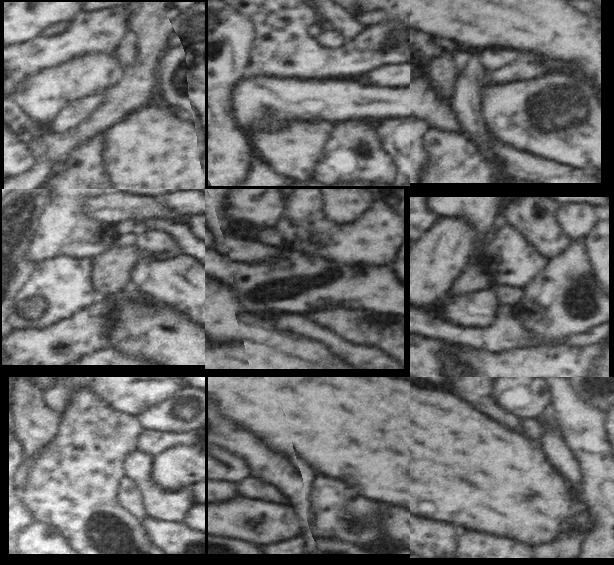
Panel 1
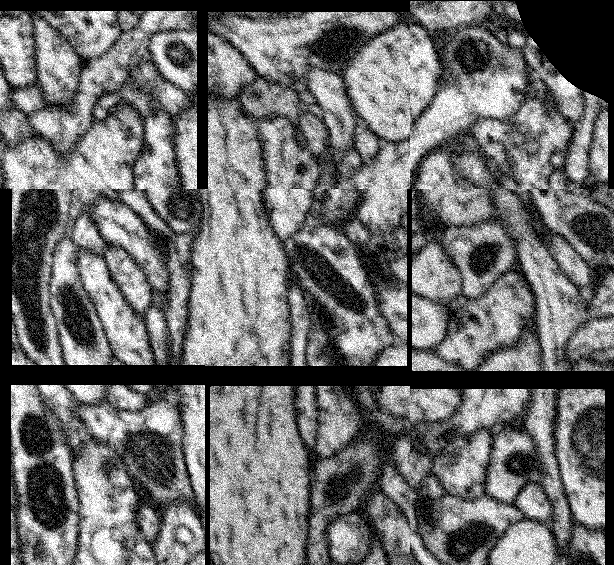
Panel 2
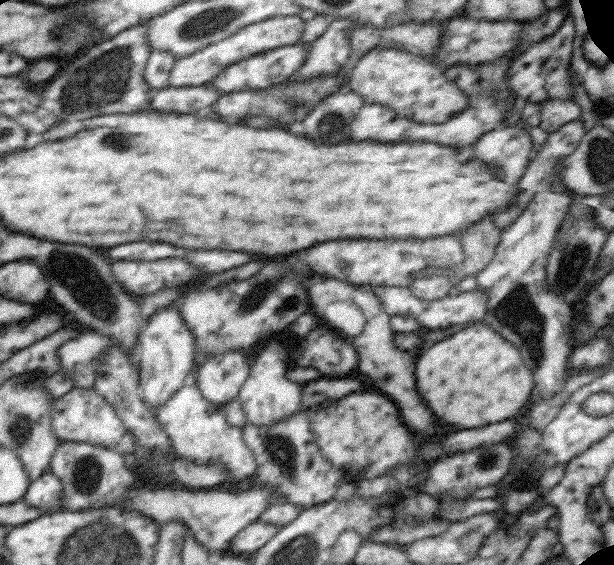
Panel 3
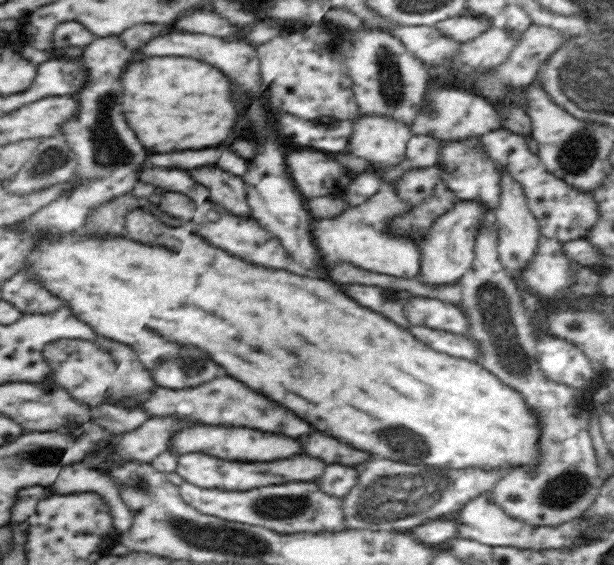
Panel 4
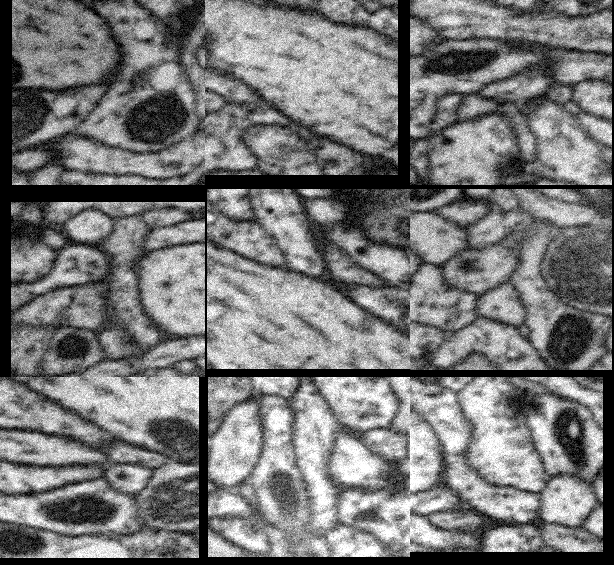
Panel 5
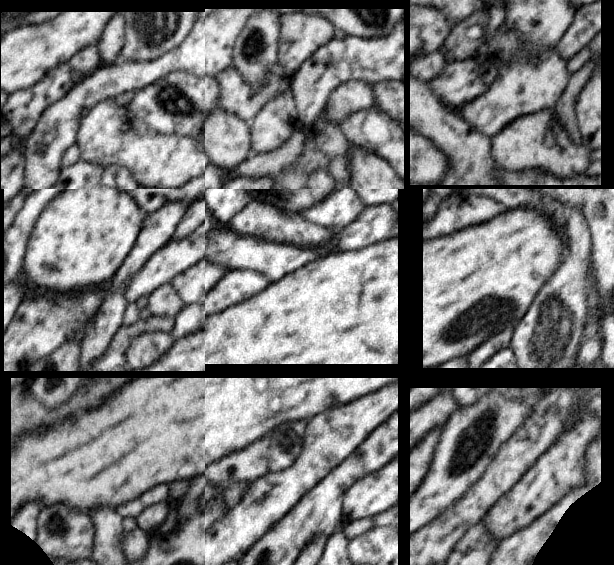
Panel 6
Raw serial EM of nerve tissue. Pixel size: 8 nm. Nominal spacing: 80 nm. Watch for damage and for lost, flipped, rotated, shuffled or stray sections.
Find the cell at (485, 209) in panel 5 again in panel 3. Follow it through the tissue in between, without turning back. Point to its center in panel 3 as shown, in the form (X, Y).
(248, 541)

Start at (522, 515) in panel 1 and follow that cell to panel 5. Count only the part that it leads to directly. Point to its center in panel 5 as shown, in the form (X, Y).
(295, 341)

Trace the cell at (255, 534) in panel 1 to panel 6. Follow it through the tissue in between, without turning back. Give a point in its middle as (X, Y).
(369, 497)

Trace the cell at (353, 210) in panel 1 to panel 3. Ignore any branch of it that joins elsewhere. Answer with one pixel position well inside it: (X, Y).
(267, 397)

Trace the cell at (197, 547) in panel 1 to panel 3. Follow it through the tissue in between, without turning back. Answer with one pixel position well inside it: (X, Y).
(182, 30)

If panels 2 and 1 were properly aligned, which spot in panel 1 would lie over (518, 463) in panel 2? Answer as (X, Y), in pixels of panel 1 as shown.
(540, 208)

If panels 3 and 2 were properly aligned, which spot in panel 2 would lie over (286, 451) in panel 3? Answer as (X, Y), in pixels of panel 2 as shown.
(493, 248)

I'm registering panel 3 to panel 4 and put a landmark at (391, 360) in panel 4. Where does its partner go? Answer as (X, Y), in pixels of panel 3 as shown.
(175, 214)

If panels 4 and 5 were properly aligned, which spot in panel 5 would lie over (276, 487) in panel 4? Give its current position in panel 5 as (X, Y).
(59, 490)

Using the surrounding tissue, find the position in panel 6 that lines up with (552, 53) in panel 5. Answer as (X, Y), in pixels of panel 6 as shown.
(308, 503)

